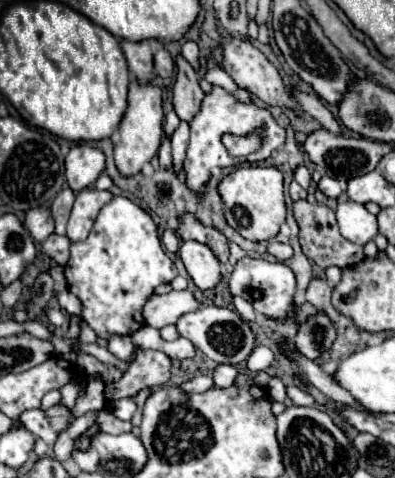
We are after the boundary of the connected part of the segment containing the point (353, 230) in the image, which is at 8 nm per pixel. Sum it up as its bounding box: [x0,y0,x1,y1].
[336,201,378,245]

